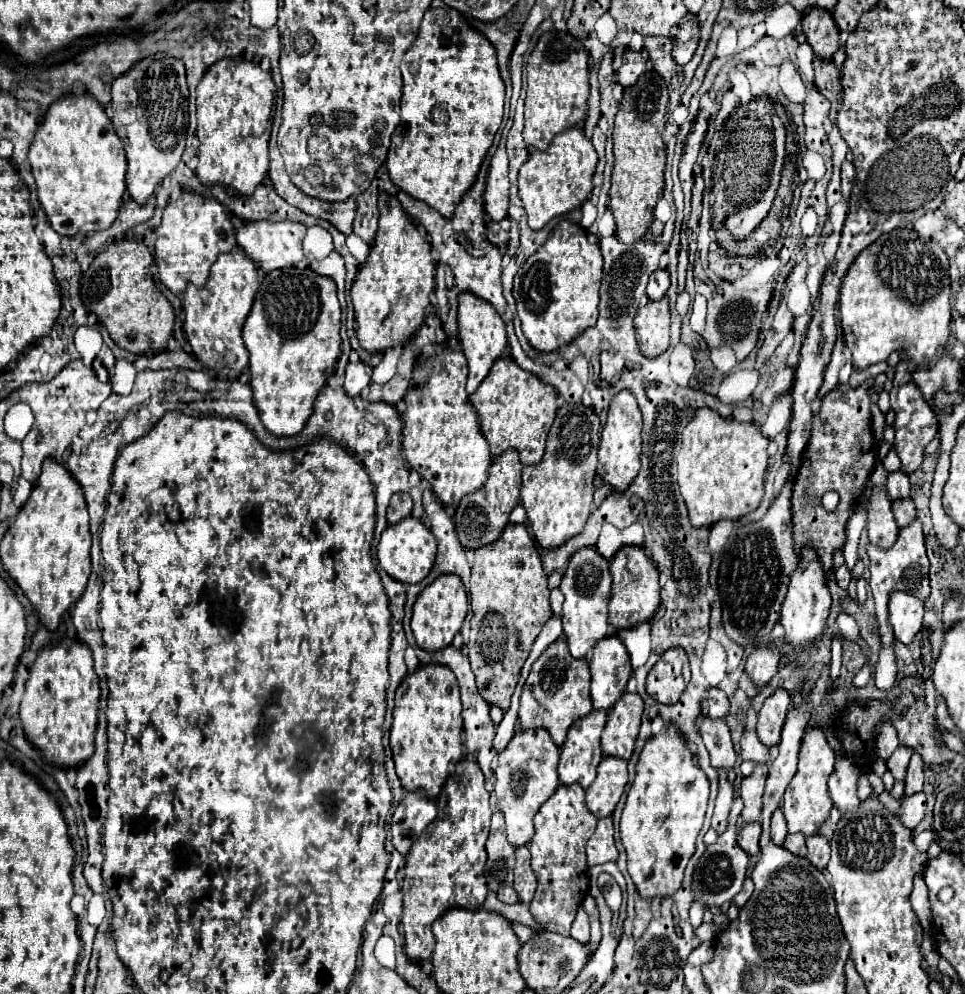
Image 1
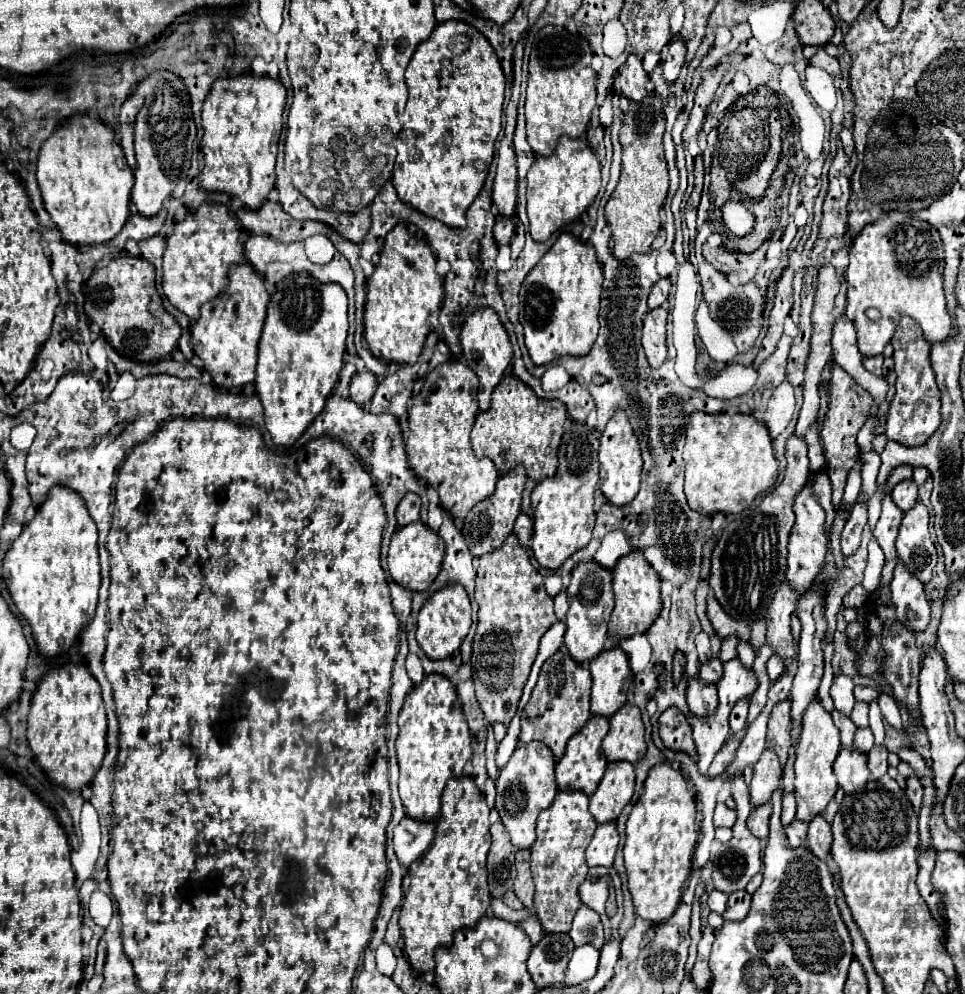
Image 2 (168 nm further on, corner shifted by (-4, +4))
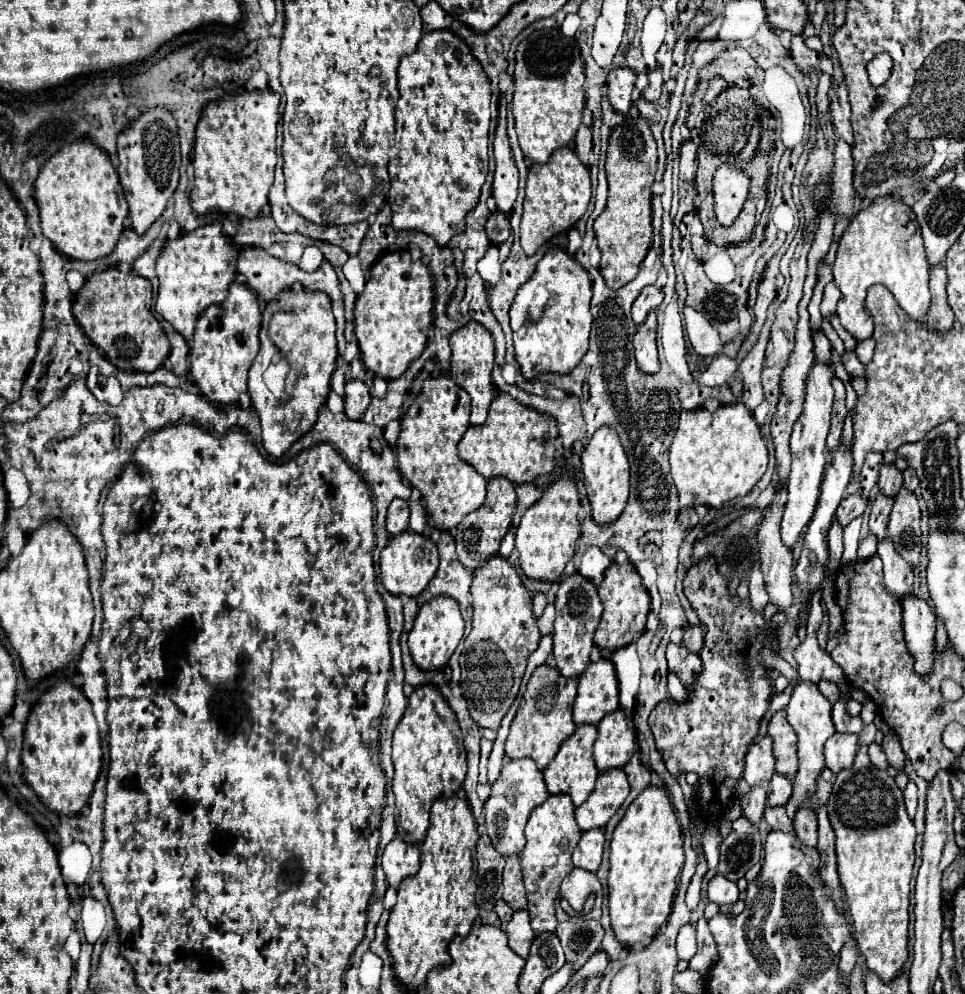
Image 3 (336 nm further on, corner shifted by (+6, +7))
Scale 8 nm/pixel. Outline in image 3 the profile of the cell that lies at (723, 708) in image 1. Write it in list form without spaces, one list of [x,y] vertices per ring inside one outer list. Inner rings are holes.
[[[688,627],[684,631],[684,645],[688,647],[688,651],[698,655],[698,651],[702,651],[702,643],[704,643],[702,627]]]

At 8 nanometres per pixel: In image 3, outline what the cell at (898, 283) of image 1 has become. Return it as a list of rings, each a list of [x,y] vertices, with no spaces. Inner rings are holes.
[[[892,197],[878,199],[866,209],[862,209],[846,227],[836,255],[834,265],[834,283],[842,291],[838,303],[838,317],[844,329],[856,339],[870,339],[874,333],[874,321],[864,307],[868,287],[886,285],[896,297],[898,305],[916,321],[924,321],[930,309],[930,291],[928,291],[928,273],[930,265],[924,253],[922,231],[914,213],[908,205],[894,201]]]

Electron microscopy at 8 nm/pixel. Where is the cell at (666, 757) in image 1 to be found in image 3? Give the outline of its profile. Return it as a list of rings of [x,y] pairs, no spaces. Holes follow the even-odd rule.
[[[648,785],[632,801],[622,821],[616,825],[610,843],[608,905],[612,929],[622,945],[646,945],[666,923],[678,887],[676,881],[684,865],[682,845],[682,829],[666,787]]]

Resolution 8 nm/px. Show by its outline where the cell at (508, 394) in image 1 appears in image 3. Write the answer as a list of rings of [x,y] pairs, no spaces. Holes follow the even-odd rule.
[[[498,391],[494,403],[490,405],[486,423],[482,427],[468,427],[466,435],[458,443],[458,455],[466,463],[474,465],[484,479],[502,475],[512,483],[530,483],[554,469],[556,437],[558,423],[554,423],[550,415],[542,415],[540,411],[518,403],[512,395]]]

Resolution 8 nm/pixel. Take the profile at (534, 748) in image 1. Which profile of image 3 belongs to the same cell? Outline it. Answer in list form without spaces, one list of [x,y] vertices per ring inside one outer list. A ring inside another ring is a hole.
[[[514,759],[508,765],[502,767],[500,779],[492,783],[492,793],[488,801],[484,803],[484,813],[486,813],[486,829],[488,837],[492,839],[494,847],[502,855],[512,855],[520,853],[524,849],[524,827],[528,821],[528,815],[534,807],[542,805],[548,799],[548,789],[542,777],[542,771],[538,771],[534,759]]]

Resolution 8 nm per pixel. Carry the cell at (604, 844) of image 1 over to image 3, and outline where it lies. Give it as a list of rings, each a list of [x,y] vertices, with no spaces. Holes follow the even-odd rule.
[[[594,829],[594,831],[584,831],[580,843],[576,845],[572,853],[572,863],[574,867],[582,867],[588,871],[598,871],[600,861],[602,861],[602,849],[604,849],[604,831]]]

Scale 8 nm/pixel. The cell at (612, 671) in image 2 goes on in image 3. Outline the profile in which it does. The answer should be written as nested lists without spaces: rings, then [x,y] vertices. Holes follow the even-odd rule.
[[[598,659],[590,663],[580,675],[578,695],[574,703],[574,723],[598,725],[604,715],[616,711],[618,707],[620,701],[614,665],[608,659]]]

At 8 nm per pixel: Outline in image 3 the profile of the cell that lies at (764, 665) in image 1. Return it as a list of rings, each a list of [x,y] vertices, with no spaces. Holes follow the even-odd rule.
[[[786,489],[778,491],[770,503],[768,513],[764,515],[760,529],[758,529],[758,539],[760,539],[760,547],[762,547],[762,555],[760,555],[760,571],[764,573],[764,585],[766,585],[766,593],[770,597],[770,603],[778,607],[778,611],[784,611],[792,605],[792,569],[794,569],[794,559],[792,559],[792,551],[788,547],[784,547],[782,539],[780,539],[780,519],[782,519],[782,507],[786,503]]]

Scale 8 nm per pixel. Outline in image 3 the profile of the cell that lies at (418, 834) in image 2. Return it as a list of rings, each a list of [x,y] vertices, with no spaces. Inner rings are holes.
[[[394,837],[384,853],[382,853],[382,869],[386,873],[386,881],[392,887],[398,887],[398,883],[414,875],[420,867],[420,845],[412,845],[402,841],[400,837]]]

